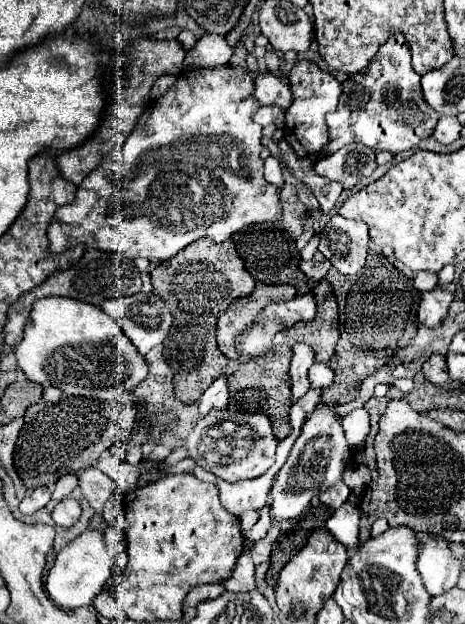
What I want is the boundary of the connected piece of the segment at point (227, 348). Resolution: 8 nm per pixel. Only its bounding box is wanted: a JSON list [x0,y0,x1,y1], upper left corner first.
[216,285,296,359]

